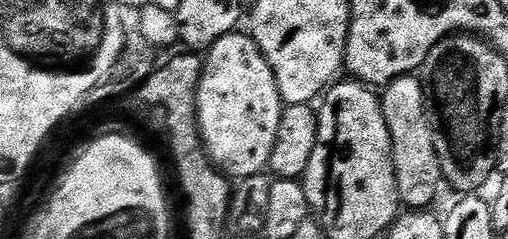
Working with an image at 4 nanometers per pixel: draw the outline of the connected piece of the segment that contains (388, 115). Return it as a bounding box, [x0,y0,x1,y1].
[380,75,443,211]

